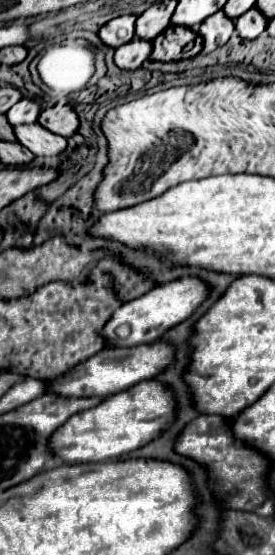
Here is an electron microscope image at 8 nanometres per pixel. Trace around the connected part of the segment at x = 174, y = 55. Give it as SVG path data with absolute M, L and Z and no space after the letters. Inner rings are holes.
M170 25L166 33L160 33L154 39L154 53L150 59L154 61L178 61L196 57L202 51L202 37L182 25Z

